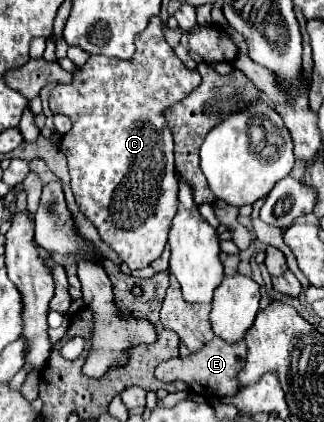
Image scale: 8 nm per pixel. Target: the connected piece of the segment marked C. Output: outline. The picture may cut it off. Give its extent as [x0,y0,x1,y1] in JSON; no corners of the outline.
[49,16,201,270]

